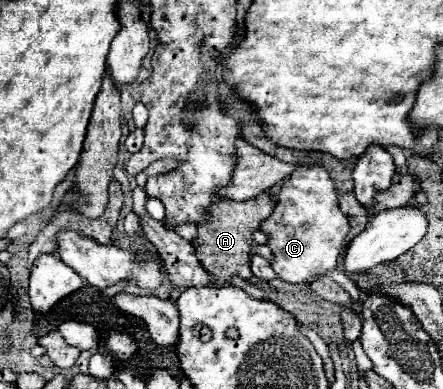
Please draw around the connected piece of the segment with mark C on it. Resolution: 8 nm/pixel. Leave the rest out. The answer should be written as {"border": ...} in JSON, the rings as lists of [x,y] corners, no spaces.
{"border":[[[298,166],[288,180],[284,180],[278,204],[270,218],[260,226],[270,236],[270,250],[274,252],[272,268],[284,282],[310,282],[324,272],[334,270],[344,238],[350,230],[348,218],[338,208],[338,192],[328,172],[320,166]]]}

